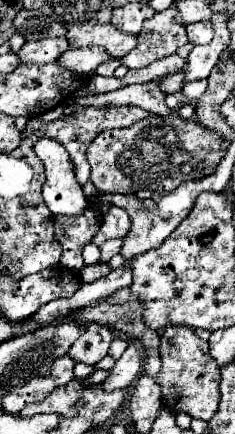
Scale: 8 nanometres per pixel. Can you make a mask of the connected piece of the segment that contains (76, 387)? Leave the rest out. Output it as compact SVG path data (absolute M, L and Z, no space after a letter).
M74 378L66 386L60 386L58 390L54 390L50 394L50 398L46 398L42 404L26 406L20 412L20 416L24 418L24 416L36 416L36 414L46 414L46 412L56 412L60 416L74 418L76 416L76 400L86 390L86 386L82 382L84 382L84 378Z

